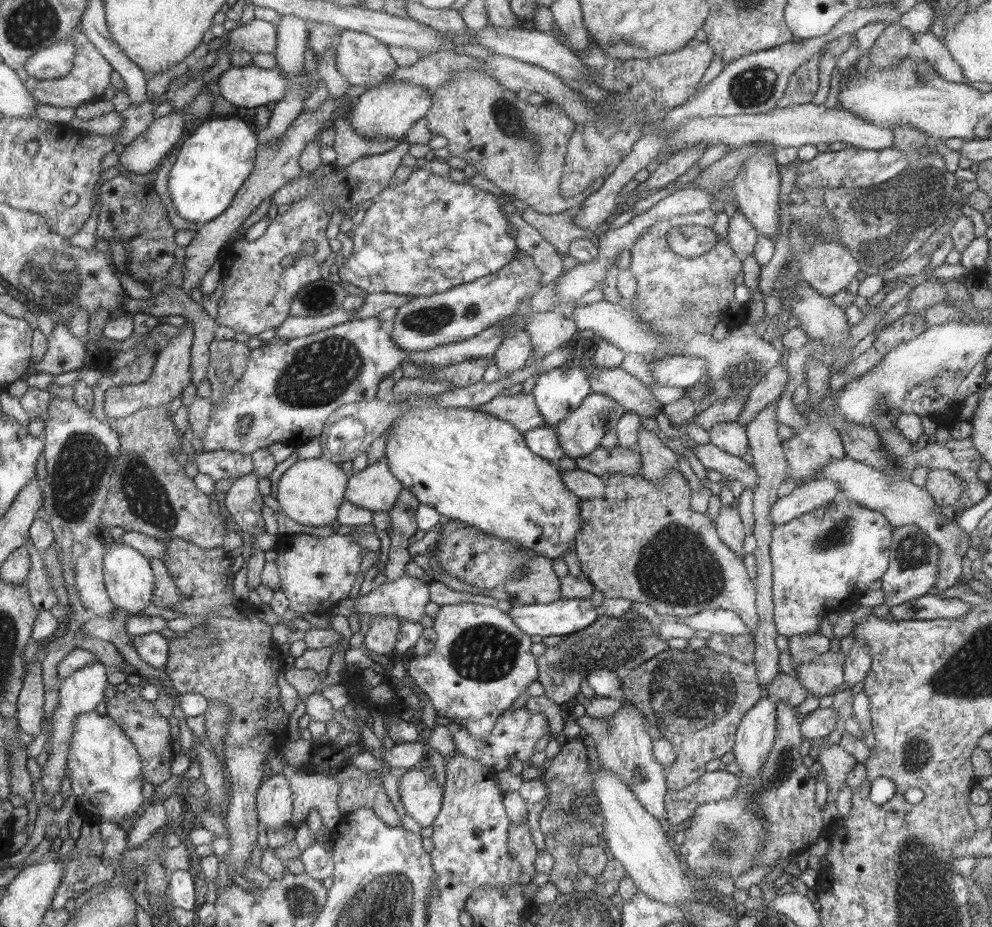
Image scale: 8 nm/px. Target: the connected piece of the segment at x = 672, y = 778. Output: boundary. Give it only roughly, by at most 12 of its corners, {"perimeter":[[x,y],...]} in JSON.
{"perimeter":[[668,649],[625,672],[676,792],[733,751],[765,694],[754,662]]}

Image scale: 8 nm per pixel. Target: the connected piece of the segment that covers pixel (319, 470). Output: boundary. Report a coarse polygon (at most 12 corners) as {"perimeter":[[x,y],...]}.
{"perimeter":[[299,460],[276,485],[279,512],[304,527],[337,520],[349,477]]}

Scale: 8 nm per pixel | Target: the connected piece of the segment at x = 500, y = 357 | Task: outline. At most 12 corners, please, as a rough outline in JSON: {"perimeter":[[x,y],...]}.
{"perimeter":[[516,327],[503,336],[494,358],[503,373],[523,368],[530,335]]}

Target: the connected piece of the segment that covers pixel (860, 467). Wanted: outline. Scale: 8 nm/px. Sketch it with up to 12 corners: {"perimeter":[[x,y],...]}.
{"perimeter":[[844,455],[816,480],[882,513],[915,524],[941,552],[938,592],[961,580],[973,534],[947,519],[931,494],[898,474]]}

